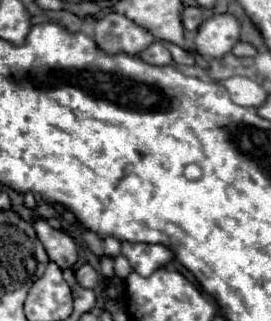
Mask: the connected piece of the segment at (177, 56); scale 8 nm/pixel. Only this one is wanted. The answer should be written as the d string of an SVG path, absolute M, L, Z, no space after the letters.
M166 43L166 49L172 53L172 61L178 65L194 65L194 57L186 51L182 51L178 45L174 43Z

